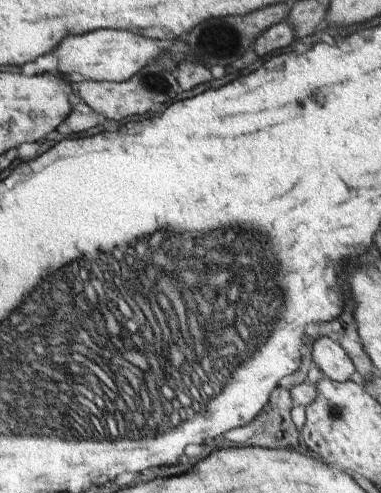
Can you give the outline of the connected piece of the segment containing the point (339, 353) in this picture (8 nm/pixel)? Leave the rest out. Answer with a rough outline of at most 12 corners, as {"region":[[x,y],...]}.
{"region":[[335,336],[308,342],[313,362],[331,381],[356,378]]}

